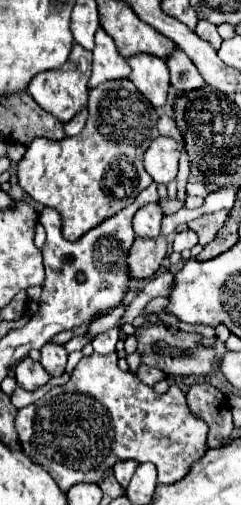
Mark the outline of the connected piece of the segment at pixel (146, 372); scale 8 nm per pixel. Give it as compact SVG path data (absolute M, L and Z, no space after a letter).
M142 364L142 366L138 368L136 376L138 376L144 384L148 384L148 386L154 386L156 382L160 382L160 380L166 378L166 374L164 374L162 370L158 370L158 368L150 368L150 366L146 366L146 364Z

